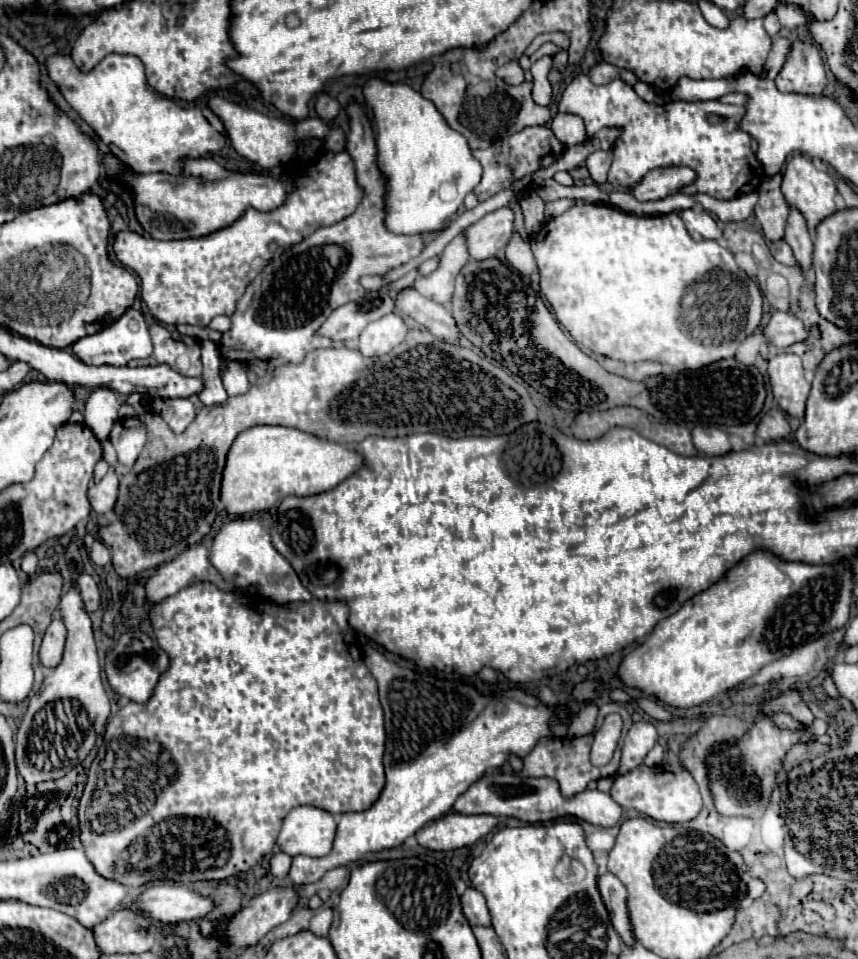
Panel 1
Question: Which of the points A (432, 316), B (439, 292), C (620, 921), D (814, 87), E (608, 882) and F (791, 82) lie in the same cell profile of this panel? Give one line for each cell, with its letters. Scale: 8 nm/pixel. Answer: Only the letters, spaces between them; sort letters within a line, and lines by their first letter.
A
B
C E
D F

